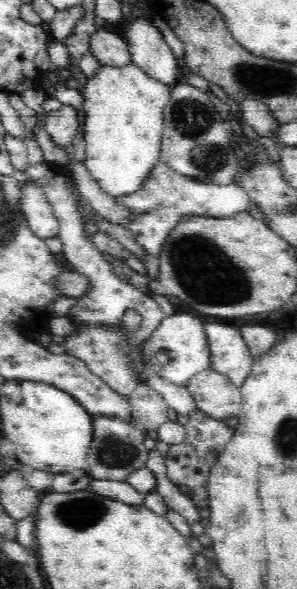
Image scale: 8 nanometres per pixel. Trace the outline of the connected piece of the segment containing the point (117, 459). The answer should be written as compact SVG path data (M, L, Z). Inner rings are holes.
M105 415L92 416L93 441L86 465L93 478L126 481L135 470L146 465L148 454L143 444L146 435L129 422Z

